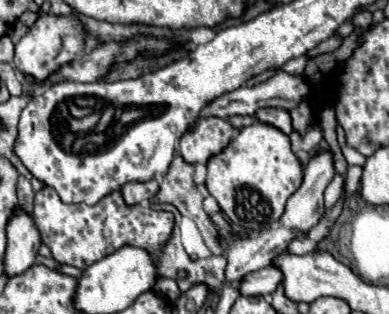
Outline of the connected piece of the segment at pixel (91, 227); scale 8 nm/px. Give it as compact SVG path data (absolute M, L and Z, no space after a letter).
M44 185L34 199L34 221L42 233L42 241L52 251L56 263L66 263L78 269L90 267L114 249L124 245L142 247L150 255L156 255L168 243L174 229L174 215L170 211L154 211L146 205L128 205L120 191L112 191L96 205L86 203L62 203L58 193Z

